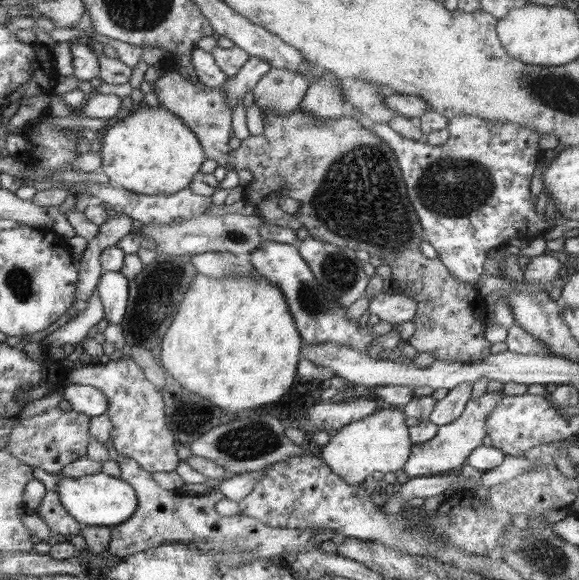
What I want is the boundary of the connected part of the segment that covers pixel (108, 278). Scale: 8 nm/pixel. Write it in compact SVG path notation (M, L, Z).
M106 271L101 275L96 292L104 307L108 323L120 323L128 308L129 280L120 272Z

